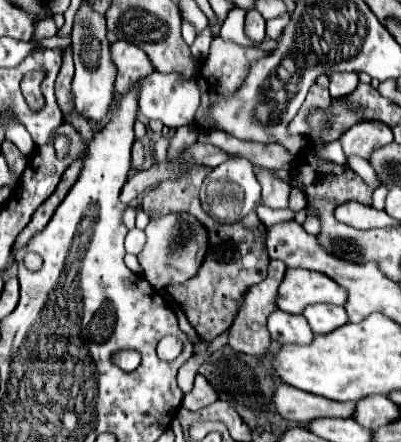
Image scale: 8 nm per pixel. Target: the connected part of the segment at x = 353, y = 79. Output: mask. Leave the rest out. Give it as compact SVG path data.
M336 71L330 73L330 95L332 97L344 97L348 93L352 93L352 89L356 89L358 85L358 75L356 73L344 73L344 71Z

